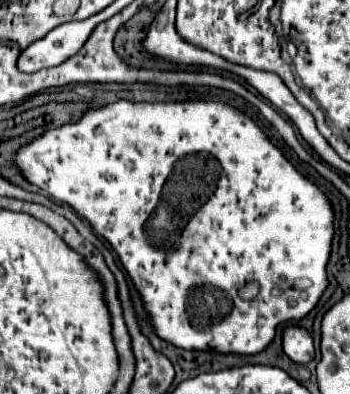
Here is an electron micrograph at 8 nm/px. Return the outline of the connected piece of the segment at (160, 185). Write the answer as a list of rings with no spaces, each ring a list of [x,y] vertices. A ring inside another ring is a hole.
[[[116,101],[116,103],[104,105],[104,107],[86,111],[86,115],[84,115],[78,123],[70,123],[70,125],[64,125],[64,127],[60,127],[60,129],[46,131],[42,137],[34,139],[30,145],[26,145],[26,147],[22,147],[22,149],[18,151],[18,155],[16,155],[16,165],[22,169],[24,177],[26,177],[30,183],[38,185],[40,189],[44,189],[46,193],[50,193],[52,197],[56,197],[56,199],[60,199],[60,201],[72,205],[72,207],[74,207],[82,217],[86,217],[86,219],[92,223],[92,227],[114,247],[114,251],[118,253],[118,257],[120,257],[124,269],[128,271],[128,275],[132,277],[136,289],[140,291],[140,295],[142,295],[142,299],[144,299],[144,305],[146,305],[148,313],[152,315],[152,325],[154,325],[158,337],[162,337],[164,341],[168,341],[168,343],[172,343],[172,345],[176,345],[176,347],[180,347],[180,349],[188,349],[188,351],[190,351],[190,349],[200,349],[200,351],[214,349],[214,351],[222,351],[222,353],[230,353],[230,351],[232,351],[232,353],[240,353],[240,355],[254,355],[254,353],[262,351],[262,349],[272,341],[272,337],[274,337],[274,333],[276,333],[276,327],[278,327],[280,323],[290,321],[290,319],[302,319],[304,315],[308,315],[308,313],[314,309],[314,305],[318,303],[322,291],[324,291],[326,285],[328,285],[328,281],[326,281],[326,263],[328,263],[330,243],[332,243],[332,235],[334,235],[334,227],[332,227],[334,213],[332,213],[330,201],[326,199],[326,195],[324,195],[312,181],[308,181],[306,177],[302,177],[302,175],[292,167],[292,163],[280,153],[280,149],[276,149],[276,147],[268,141],[268,137],[262,133],[262,129],[260,129],[250,117],[246,117],[244,113],[232,109],[230,105],[214,103],[214,101],[184,101],[184,103],[130,103],[130,101]],[[250,281],[256,281],[260,289],[258,289],[256,297],[252,297],[252,299],[242,299],[240,289],[244,289],[244,285],[250,283]],[[276,287],[280,289],[280,293],[274,293]]]

